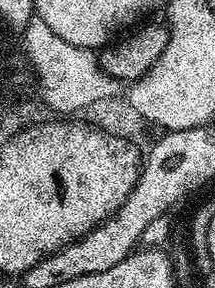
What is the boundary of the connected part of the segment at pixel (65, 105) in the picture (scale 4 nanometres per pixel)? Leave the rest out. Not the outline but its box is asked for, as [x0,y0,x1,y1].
[24,17,115,110]

